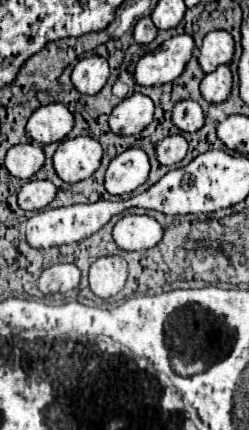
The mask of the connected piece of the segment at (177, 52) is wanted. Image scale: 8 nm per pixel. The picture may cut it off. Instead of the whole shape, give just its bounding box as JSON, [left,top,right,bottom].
[135,34,195,86]

